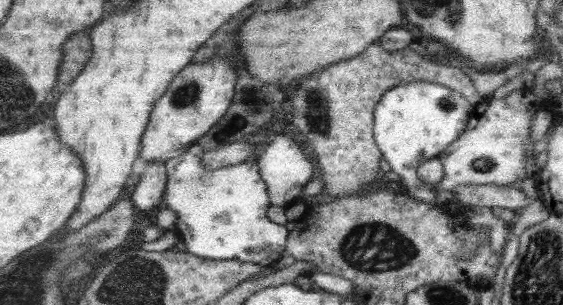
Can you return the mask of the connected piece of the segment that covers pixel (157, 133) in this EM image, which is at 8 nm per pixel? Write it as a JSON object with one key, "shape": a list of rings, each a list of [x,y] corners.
{"shape":[[[219,56],[199,64],[189,63],[180,73],[177,73],[168,91],[153,107],[152,117],[142,140],[141,158],[146,161],[146,164],[150,160],[166,162],[171,158],[177,158],[196,145],[228,113],[235,96],[235,82],[237,82],[237,64],[233,64],[233,60],[229,58],[219,58]]]}

